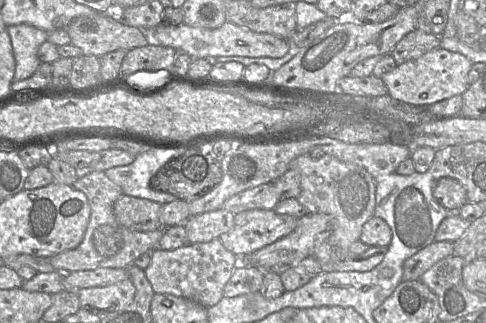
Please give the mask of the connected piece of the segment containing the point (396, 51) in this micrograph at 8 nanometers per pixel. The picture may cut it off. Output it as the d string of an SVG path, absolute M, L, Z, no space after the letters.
M416 28L405 35L391 52L396 65L420 57L440 47L440 38Z

